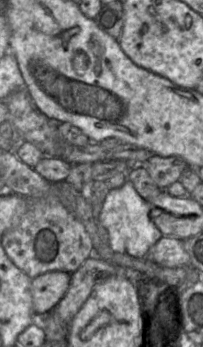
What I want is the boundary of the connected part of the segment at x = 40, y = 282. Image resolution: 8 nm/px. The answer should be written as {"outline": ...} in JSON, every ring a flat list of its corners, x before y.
{"outline":[[51,271,32,279,31,293,34,321,49,314,66,294,71,282,71,273]]}

